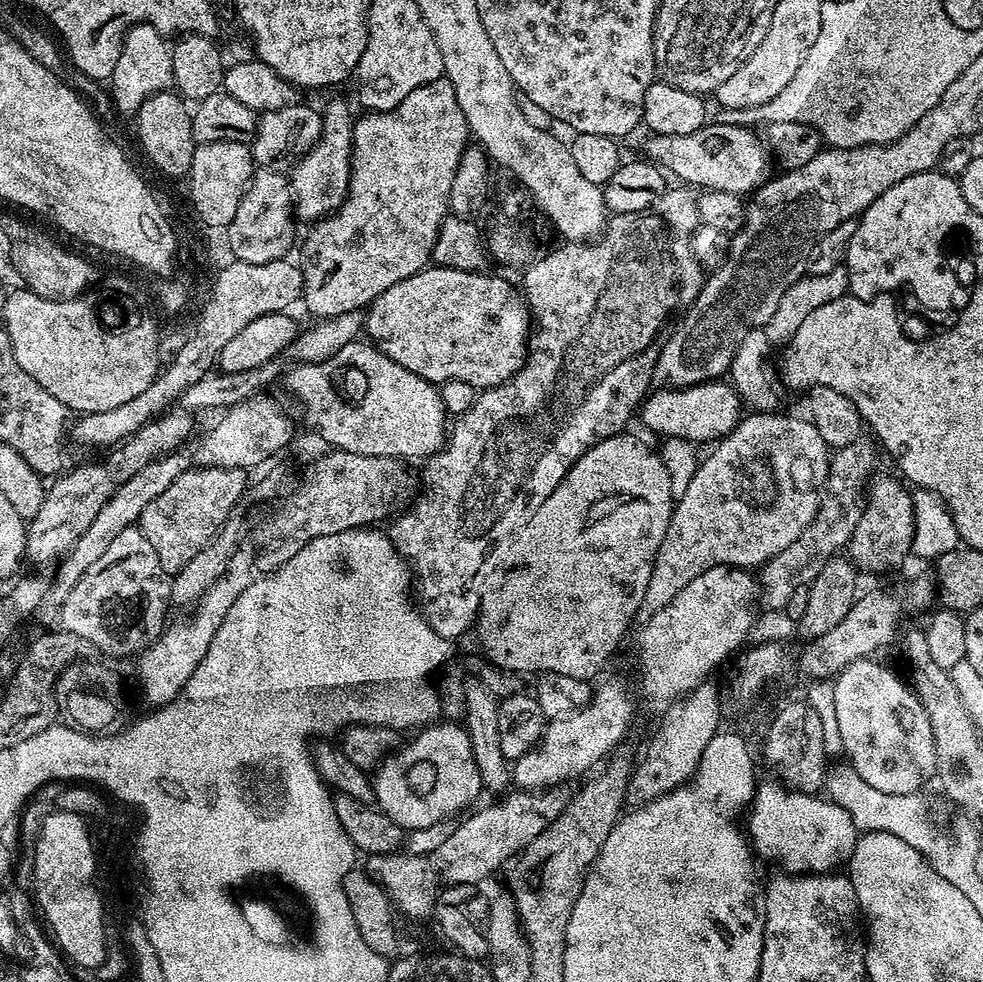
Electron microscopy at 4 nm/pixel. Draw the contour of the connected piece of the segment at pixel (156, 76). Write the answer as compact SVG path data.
M136 24L128 29L124 36L124 45L118 54L118 66L114 66L110 77L112 84L112 100L116 103L116 108L120 112L125 112L128 118L135 117L144 103L152 96L157 96L159 92L169 91L173 87L172 76L172 49L166 37L154 26L149 24Z

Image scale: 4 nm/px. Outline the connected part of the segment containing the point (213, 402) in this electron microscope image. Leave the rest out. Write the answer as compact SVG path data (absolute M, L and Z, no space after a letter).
M363 311L347 312L337 316L320 318L315 321L313 328L308 328L297 335L296 341L281 352L280 355L270 358L270 362L262 362L262 366L254 366L254 370L242 370L241 372L220 372L209 374L195 382L186 389L182 397L182 404L185 409L192 408L220 408L227 410L233 404L240 404L251 396L263 393L270 384L279 381L289 370L297 364L317 364L342 350L342 346L355 344L361 339L366 328L366 316Z

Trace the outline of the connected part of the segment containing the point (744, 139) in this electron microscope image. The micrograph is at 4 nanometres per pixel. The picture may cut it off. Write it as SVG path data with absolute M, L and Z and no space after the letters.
M705 123L703 128L694 130L694 134L670 134L669 136L649 135L644 144L643 155L657 168L664 169L669 177L677 176L684 184L693 184L696 190L726 191L741 198L756 192L763 187L773 175L774 160L770 155L765 141L756 136L748 128L740 124L712 124Z

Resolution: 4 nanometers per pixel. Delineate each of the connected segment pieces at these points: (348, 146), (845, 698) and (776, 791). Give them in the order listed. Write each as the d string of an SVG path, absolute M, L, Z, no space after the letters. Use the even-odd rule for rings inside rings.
M332 100L322 108L320 141L291 169L292 206L297 221L315 222L344 205L352 177L352 125L354 115L344 100Z
M872 658L855 660L835 679L832 702L838 736L848 756L847 761L870 786L888 794L916 794L928 779L932 780L937 775L930 718L915 691L892 671L876 662L878 661Z
M775 783L757 787L747 813L746 832L755 855L777 860L788 874L832 874L843 869L852 859L858 839L850 814L828 798L819 800L819 795L789 790L783 783Z

